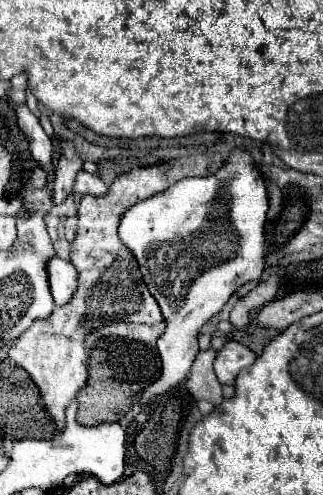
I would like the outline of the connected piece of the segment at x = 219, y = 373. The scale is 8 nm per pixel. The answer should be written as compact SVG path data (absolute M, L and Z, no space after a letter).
M228 342L216 356L214 360L214 372L216 372L216 378L220 384L228 384L228 386L234 386L234 380L238 376L238 372L244 368L244 366L250 366L252 362L256 360L256 354L246 348L244 344L240 342Z

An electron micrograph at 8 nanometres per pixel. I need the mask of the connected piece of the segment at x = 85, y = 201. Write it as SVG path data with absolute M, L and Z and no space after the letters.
M202 154L202 156L190 156L190 158L178 158L178 160L170 160L166 164L156 164L156 166L148 166L148 168L136 168L132 172L126 172L122 176L118 176L114 180L114 184L110 186L108 194L102 198L96 196L82 196L80 206L78 206L78 224L76 224L76 238L70 242L70 262L76 266L78 272L78 290L72 296L70 302L66 302L64 306L54 306L52 314L46 320L36 320L24 334L20 334L20 338L16 338L16 342L10 346L8 354L10 360L16 362L20 368L24 368L32 380L36 382L44 406L48 410L48 414L54 418L58 430L64 428L64 410L66 404L76 396L76 390L80 390L86 380L88 380L88 354L84 338L88 332L102 328L110 322L136 322L136 324L156 324L162 322L162 312L158 302L154 300L154 296L148 292L148 288L144 286L144 278L140 276L140 268L136 266L136 258L132 258L130 250L120 242L118 238L118 224L120 218L124 216L124 210L128 210L130 206L168 190L172 184L176 184L178 180L186 178L186 176L208 176L214 174L220 166L224 164L220 154Z

